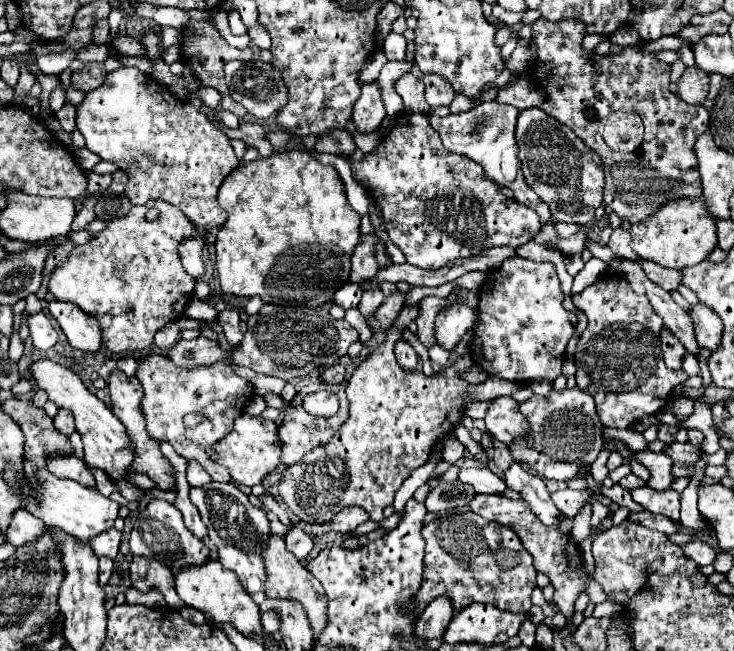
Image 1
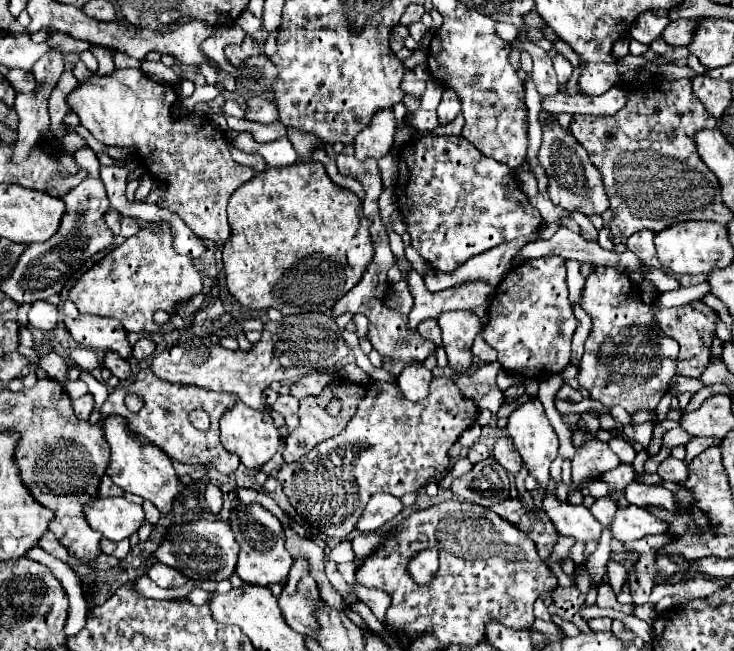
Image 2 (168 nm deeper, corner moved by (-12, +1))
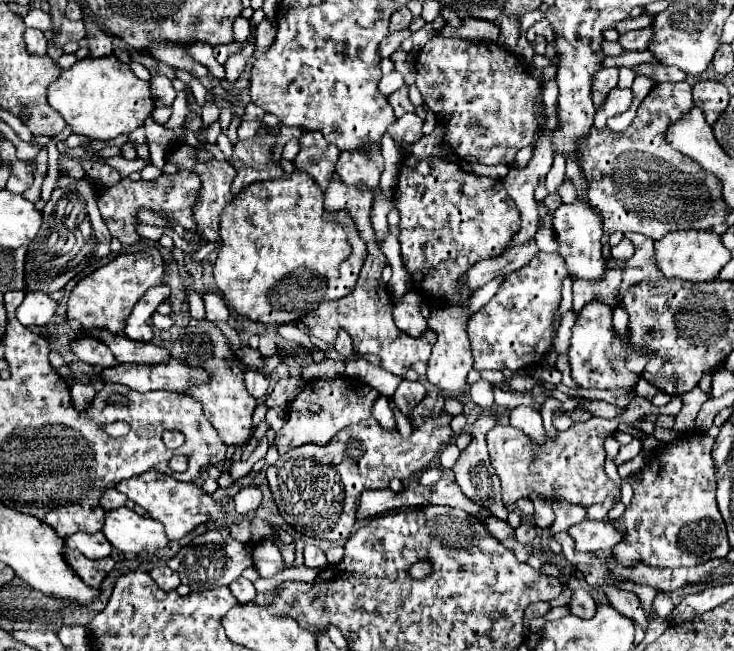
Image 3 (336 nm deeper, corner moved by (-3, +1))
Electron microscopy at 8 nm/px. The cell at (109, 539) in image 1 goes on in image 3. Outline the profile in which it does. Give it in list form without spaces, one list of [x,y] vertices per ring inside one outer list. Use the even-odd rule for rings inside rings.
[[[99,531],[99,533],[73,533],[73,535],[67,535],[63,537],[63,541],[67,543],[69,549],[77,549],[81,551],[87,559],[103,559],[103,557],[109,557],[113,547],[111,543],[107,543],[107,537]]]

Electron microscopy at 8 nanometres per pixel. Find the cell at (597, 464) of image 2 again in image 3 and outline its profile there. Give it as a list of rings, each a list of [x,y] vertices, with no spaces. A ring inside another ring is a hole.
[[[675,395],[665,406],[657,407],[646,398],[636,396],[627,406],[623,415],[614,419],[591,417],[583,423],[573,423],[567,431],[559,431],[557,437],[545,437],[539,445],[529,439],[523,431],[511,425],[495,425],[487,433],[487,447],[495,475],[501,481],[501,499],[505,505],[515,503],[521,497],[539,493],[545,499],[565,499],[569,503],[589,507],[593,503],[603,503],[607,497],[613,501],[621,499],[621,487],[613,483],[605,471],[605,449],[603,441],[615,431],[620,423],[632,424],[644,415],[673,415],[682,408],[681,397]]]

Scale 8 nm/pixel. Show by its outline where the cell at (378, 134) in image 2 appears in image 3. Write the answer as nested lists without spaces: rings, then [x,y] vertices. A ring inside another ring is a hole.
[[[379,147],[369,153],[341,153],[335,167],[341,183],[375,189],[379,185],[379,177],[383,173],[383,157]]]

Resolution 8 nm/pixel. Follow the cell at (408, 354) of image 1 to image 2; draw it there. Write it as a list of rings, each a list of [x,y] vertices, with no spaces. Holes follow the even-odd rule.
[[[412,361],[398,375],[398,385],[406,399],[420,401],[428,395],[428,383],[432,381],[432,371],[424,367],[422,361]]]

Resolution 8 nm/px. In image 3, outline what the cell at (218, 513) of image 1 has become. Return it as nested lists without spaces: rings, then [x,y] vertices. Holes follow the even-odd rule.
[[[261,541],[259,545],[255,545],[253,565],[257,567],[261,577],[273,577],[275,573],[285,569],[283,555],[279,553],[279,549],[271,541]]]

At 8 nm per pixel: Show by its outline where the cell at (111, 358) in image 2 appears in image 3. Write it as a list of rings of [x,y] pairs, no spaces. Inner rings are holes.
[[[81,335],[79,339],[69,343],[69,349],[77,355],[77,359],[81,359],[87,365],[99,365],[99,367],[111,367],[115,363],[113,353],[109,351],[109,347],[91,335]]]

